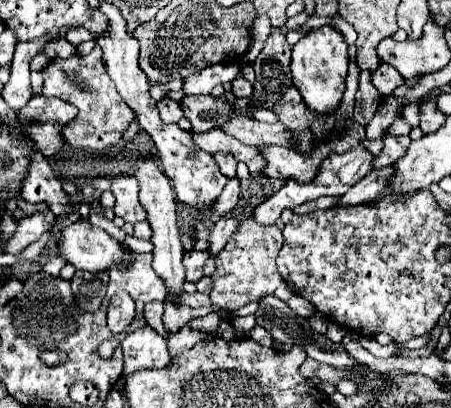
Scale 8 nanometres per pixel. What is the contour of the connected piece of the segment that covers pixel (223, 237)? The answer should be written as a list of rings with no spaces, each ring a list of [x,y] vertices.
[[[220,218],[212,230],[210,230],[210,238],[208,238],[208,250],[210,256],[218,256],[222,252],[222,248],[226,246],[228,238],[234,234],[234,228],[238,228],[238,218]]]

